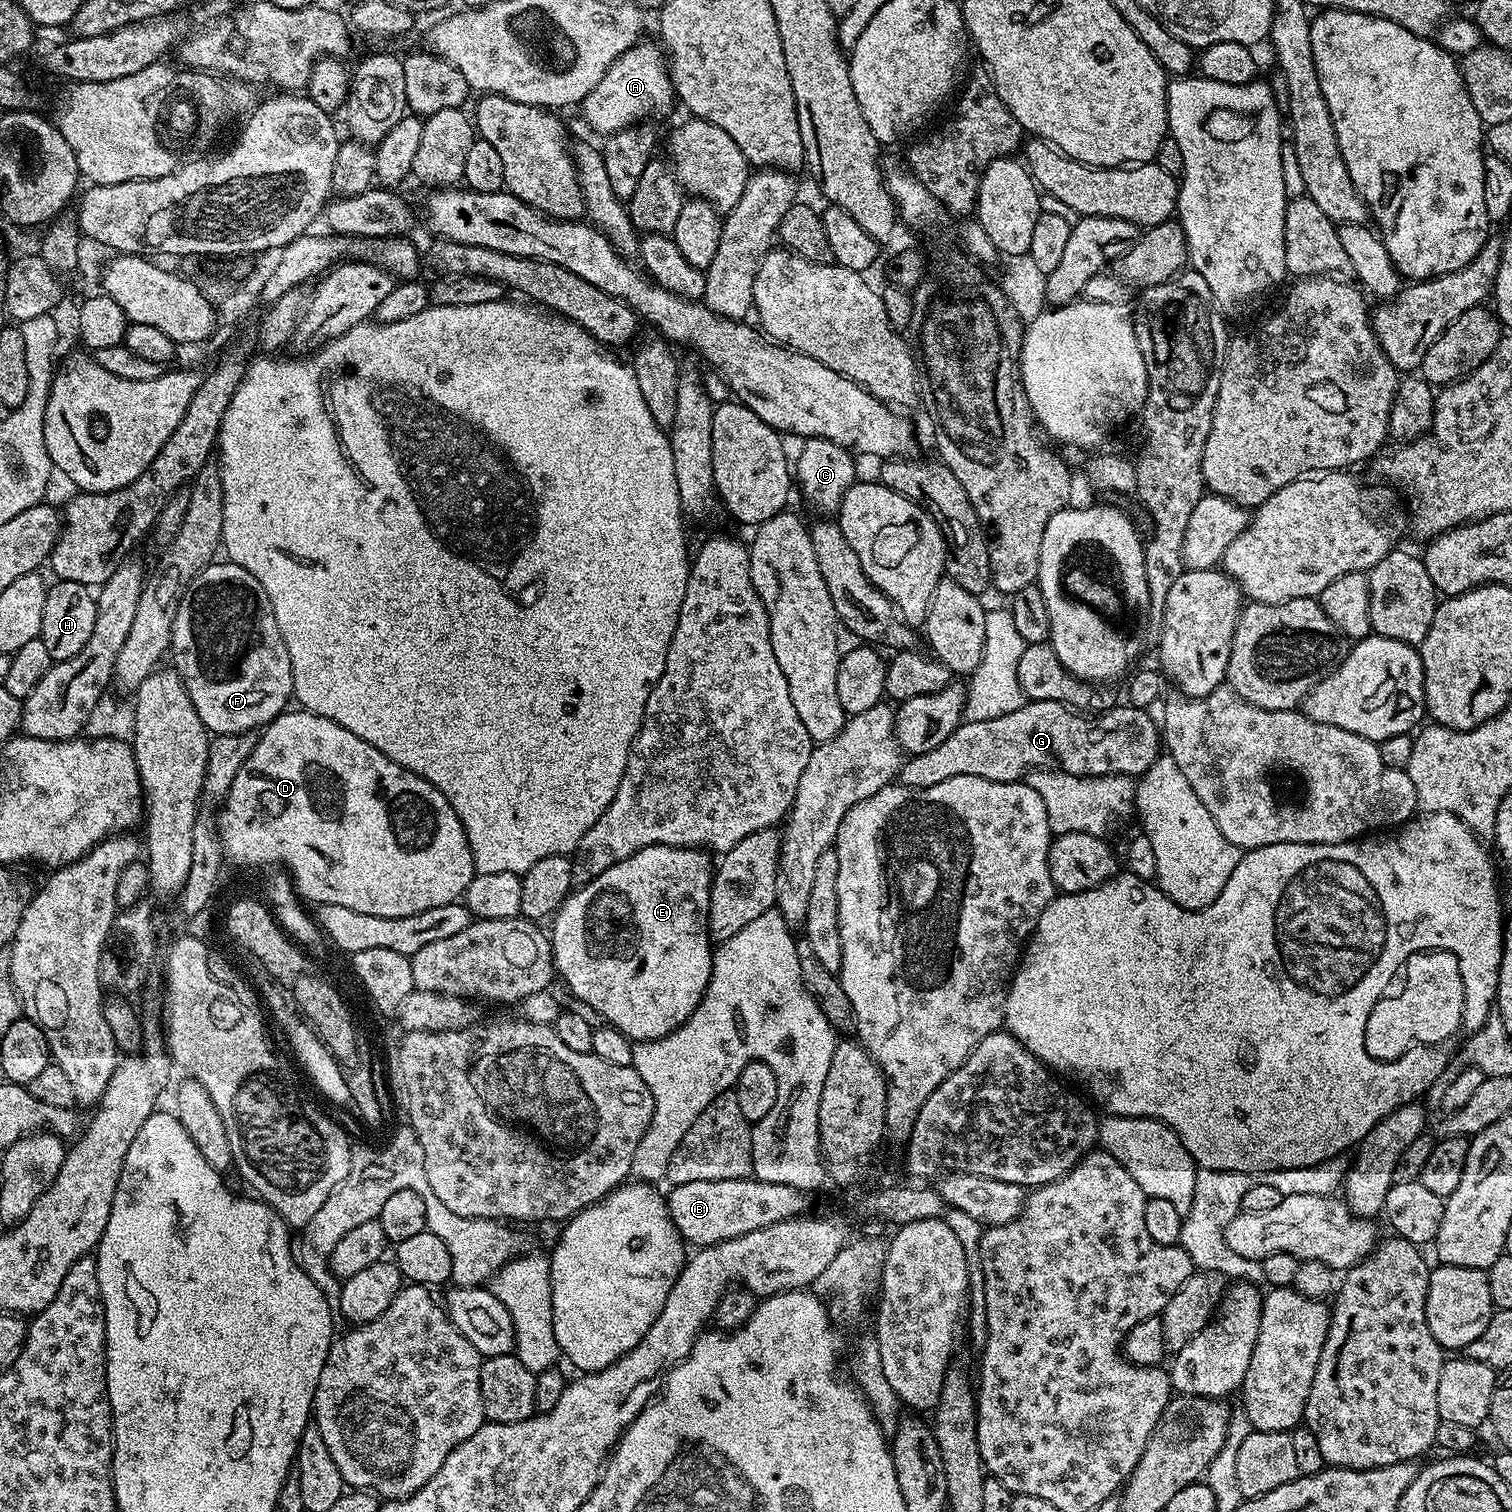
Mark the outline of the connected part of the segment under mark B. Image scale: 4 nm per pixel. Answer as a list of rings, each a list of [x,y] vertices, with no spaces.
[[[749,1178],[747,1180],[722,1180],[722,1181],[694,1181],[694,1182],[682,1182],[681,1184],[675,1185],[671,1189],[672,1193],[667,1193],[666,1199],[668,1201],[668,1213],[670,1218],[674,1222],[674,1226],[680,1232],[680,1237],[692,1246],[699,1246],[700,1248],[708,1248],[712,1244],[718,1242],[726,1242],[730,1238],[738,1238],[739,1236],[745,1236],[750,1234],[754,1230],[762,1230],[766,1226],[774,1226],[774,1222],[786,1222],[787,1220],[794,1220],[805,1215],[804,1212],[808,1208],[808,1200],[810,1200],[809,1193],[798,1190],[794,1186],[778,1186],[778,1182],[762,1182],[755,1178]]]

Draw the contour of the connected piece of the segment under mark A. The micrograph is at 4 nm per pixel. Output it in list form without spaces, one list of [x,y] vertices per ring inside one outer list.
[[[641,42],[639,44],[635,44],[634,47],[632,47],[630,50],[626,50],[623,56],[619,56],[618,59],[613,62],[610,70],[608,70],[602,78],[602,82],[598,82],[598,86],[594,86],[594,90],[590,90],[590,94],[586,97],[586,99],[584,99],[582,111],[584,111],[585,122],[588,123],[594,131],[604,132],[603,134],[611,134],[628,127],[629,124],[643,121],[645,118],[652,118],[648,116],[660,116],[663,114],[663,112],[668,112],[671,110],[672,104],[674,105],[674,89],[672,86],[672,77],[668,71],[665,53],[661,51],[661,49],[657,47],[655,43],[653,44],[654,45],[647,44],[647,42]]]

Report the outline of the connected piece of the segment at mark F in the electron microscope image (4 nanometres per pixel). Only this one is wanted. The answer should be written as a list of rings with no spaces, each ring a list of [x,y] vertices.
[[[213,562],[207,564],[192,583],[188,585],[184,597],[180,600],[178,614],[174,620],[172,631],[172,646],[170,649],[170,660],[174,665],[174,671],[180,675],[186,690],[190,694],[190,702],[194,702],[194,710],[198,710],[198,718],[208,727],[209,733],[220,735],[238,735],[240,733],[251,733],[253,730],[263,729],[268,723],[281,712],[289,707],[293,699],[292,671],[290,670],[290,654],[286,650],[286,642],[282,638],[282,630],[278,630],[278,622],[274,618],[274,610],[270,606],[270,598],[266,598],[266,590],[262,590],[262,582],[250,574],[250,570],[242,570],[242,566],[231,562]]]

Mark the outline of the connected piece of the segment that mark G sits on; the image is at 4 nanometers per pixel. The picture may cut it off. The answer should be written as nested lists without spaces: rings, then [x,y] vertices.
[[[1028,700],[1023,708],[990,718],[982,722],[961,722],[934,750],[926,750],[917,756],[908,756],[901,763],[899,783],[908,788],[938,786],[946,778],[973,776],[990,782],[1017,782],[1027,777],[1033,769],[1058,769],[1070,775],[1096,776],[1124,774],[1136,778],[1145,773],[1159,757],[1162,748],[1160,728],[1150,718],[1147,709],[1129,704],[1113,705],[1105,712],[1088,717],[1062,702],[1053,700]]]

